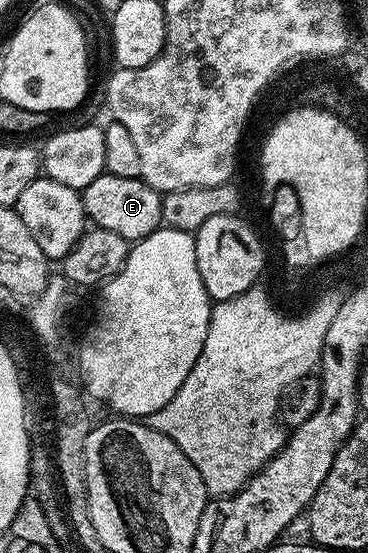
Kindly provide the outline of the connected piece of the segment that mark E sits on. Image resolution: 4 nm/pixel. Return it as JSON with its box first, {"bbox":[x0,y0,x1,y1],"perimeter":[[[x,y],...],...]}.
{"bbox":[81,173,162,241],"perimeter":[[[103,173],[92,181],[92,185],[81,188],[82,204],[86,218],[93,226],[112,229],[120,237],[137,241],[151,235],[162,223],[162,195],[153,191],[148,184],[132,177],[116,177]]]}

